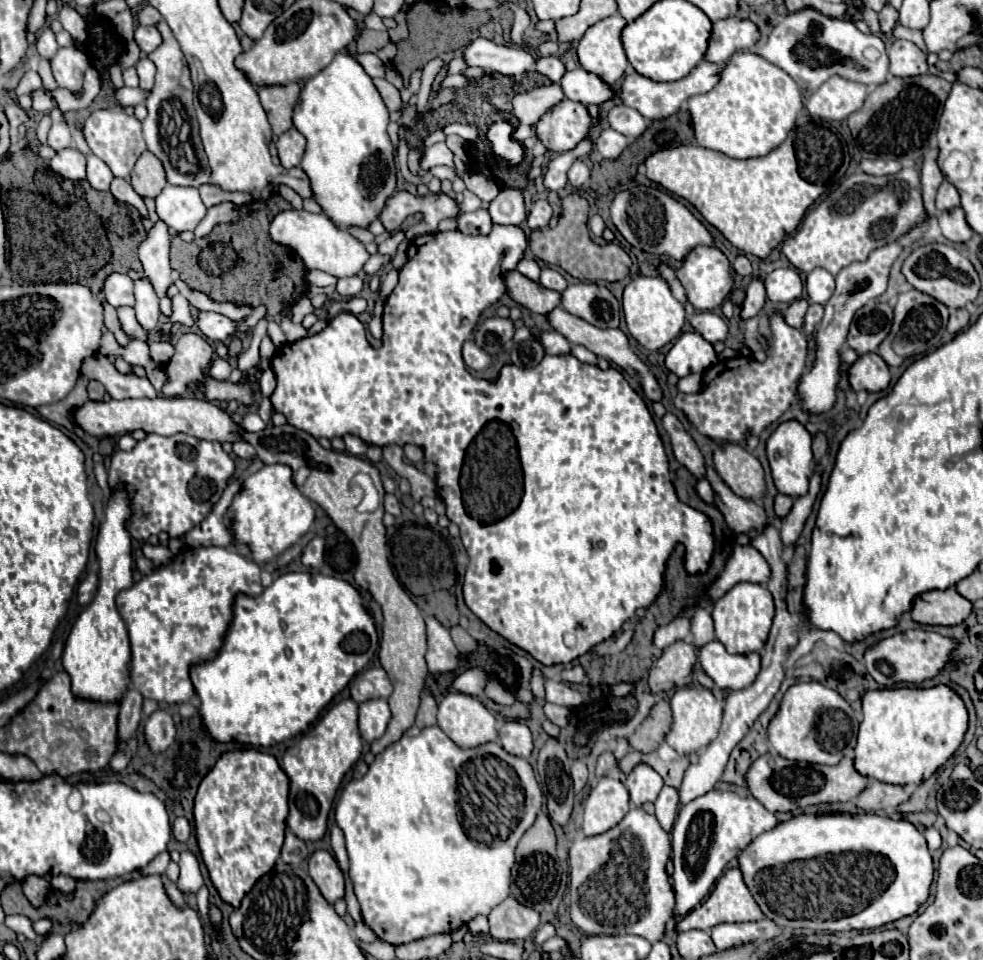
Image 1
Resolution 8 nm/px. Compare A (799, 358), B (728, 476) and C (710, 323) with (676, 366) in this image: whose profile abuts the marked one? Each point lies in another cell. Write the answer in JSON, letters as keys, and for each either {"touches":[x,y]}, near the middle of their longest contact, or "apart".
{"A":{"touches":[708,367]},"B":"apart","C":{"touches":[704,337]}}

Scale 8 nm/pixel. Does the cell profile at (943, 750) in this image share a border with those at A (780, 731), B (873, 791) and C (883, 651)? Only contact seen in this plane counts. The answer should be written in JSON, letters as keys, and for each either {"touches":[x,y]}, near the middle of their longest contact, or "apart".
{"A":{"touches":[857,737]},"B":{"touches":[887,782]},"C":{"touches":[888,687]}}

